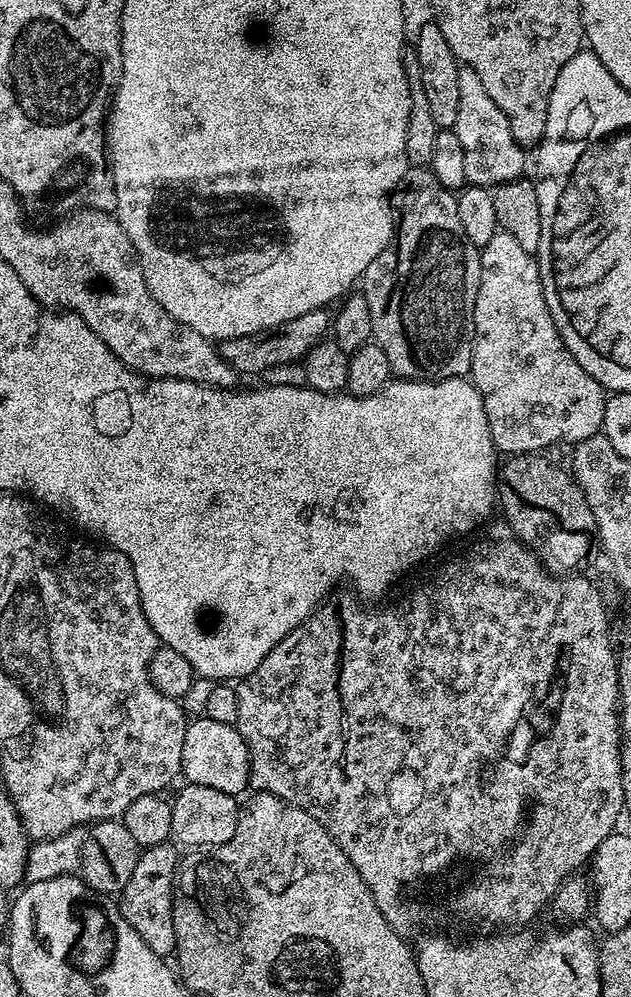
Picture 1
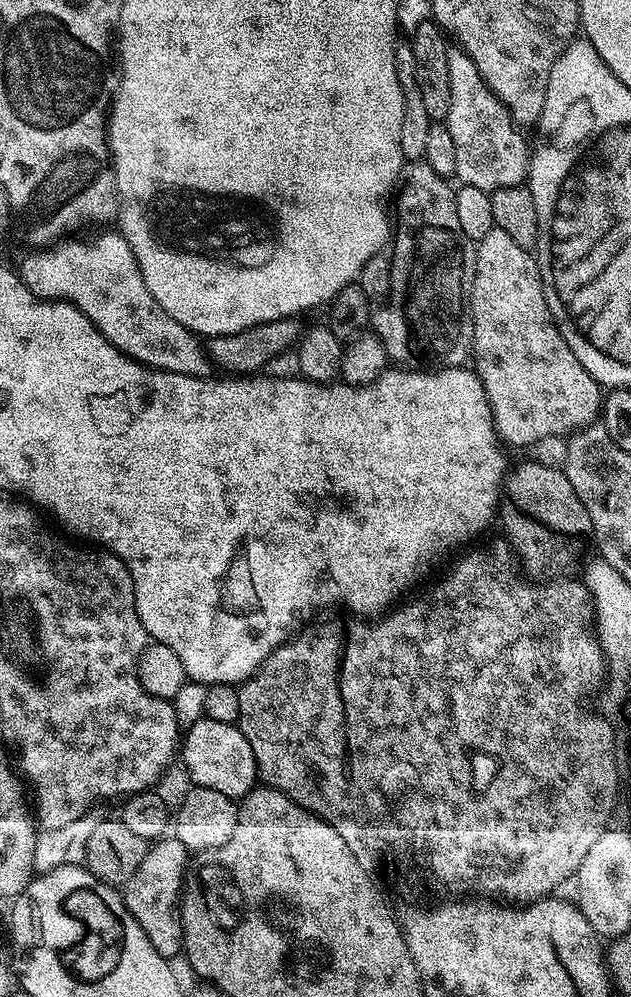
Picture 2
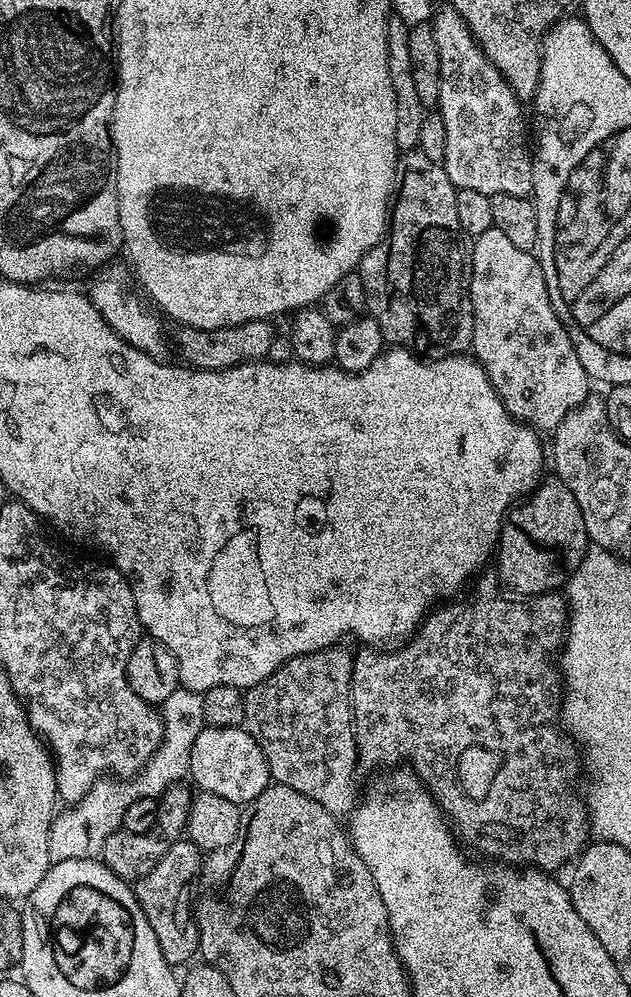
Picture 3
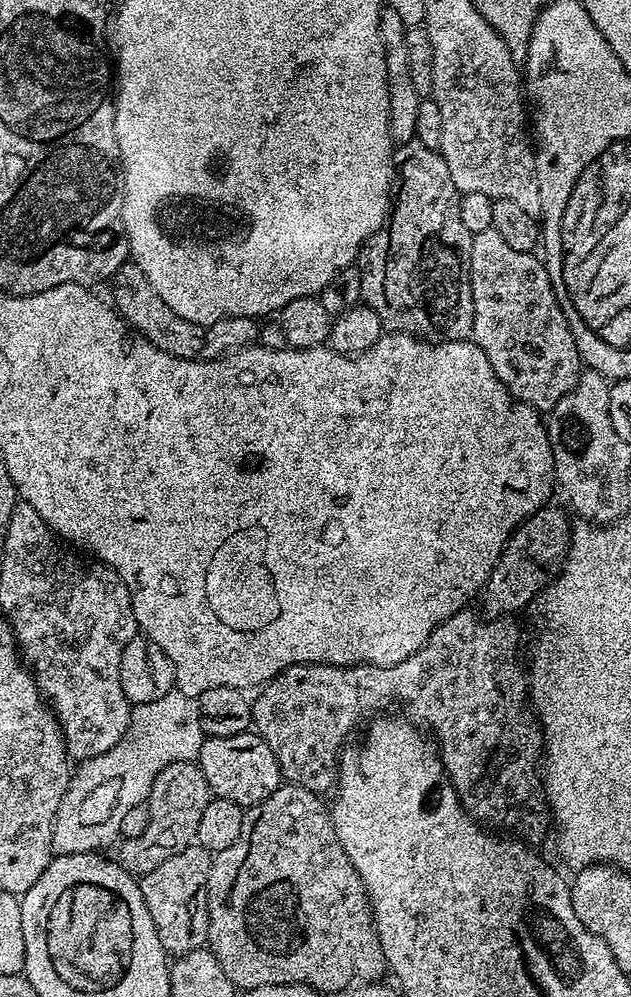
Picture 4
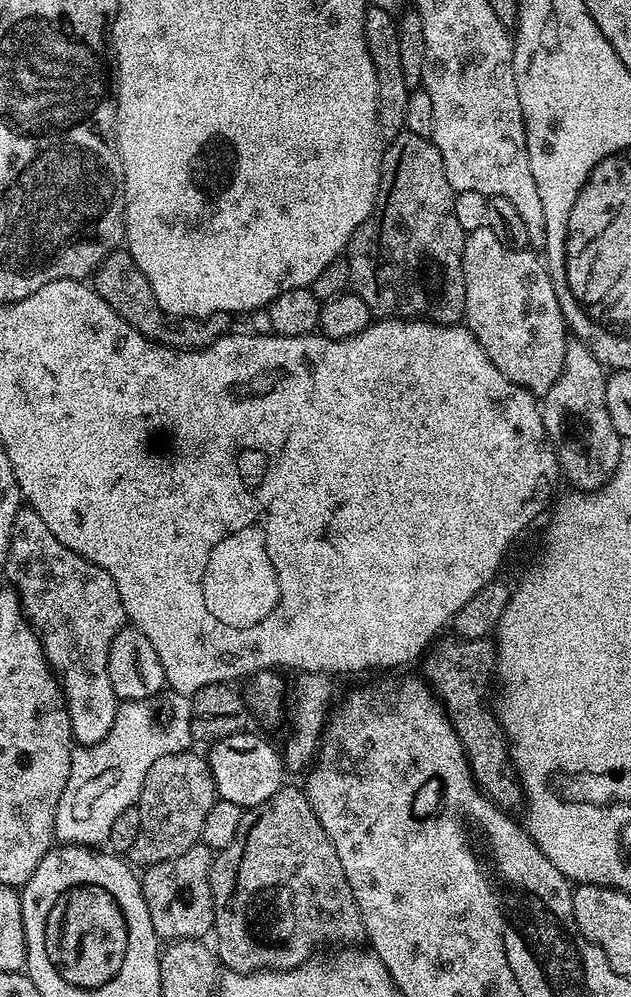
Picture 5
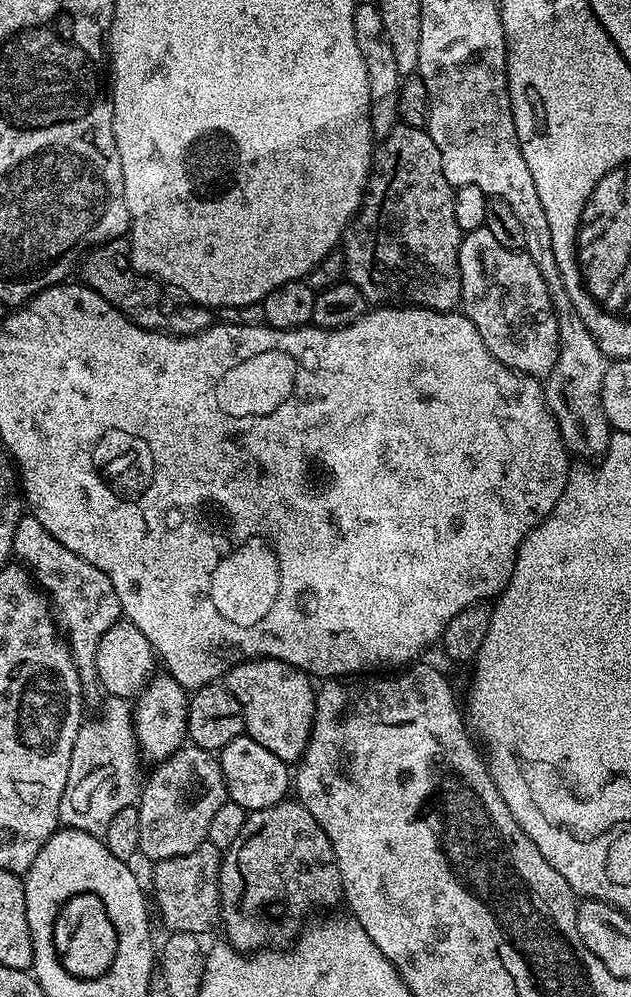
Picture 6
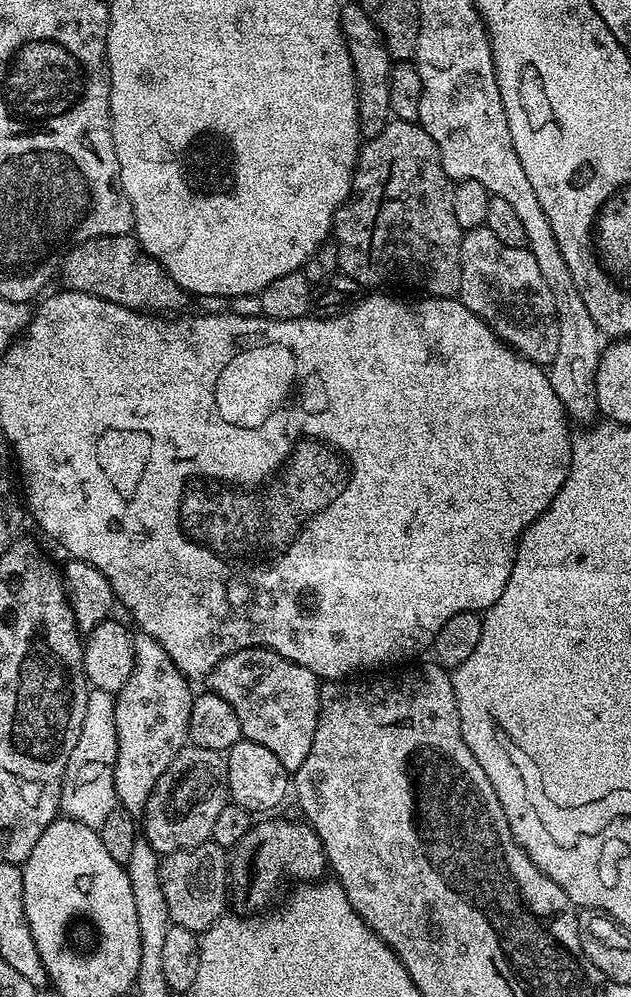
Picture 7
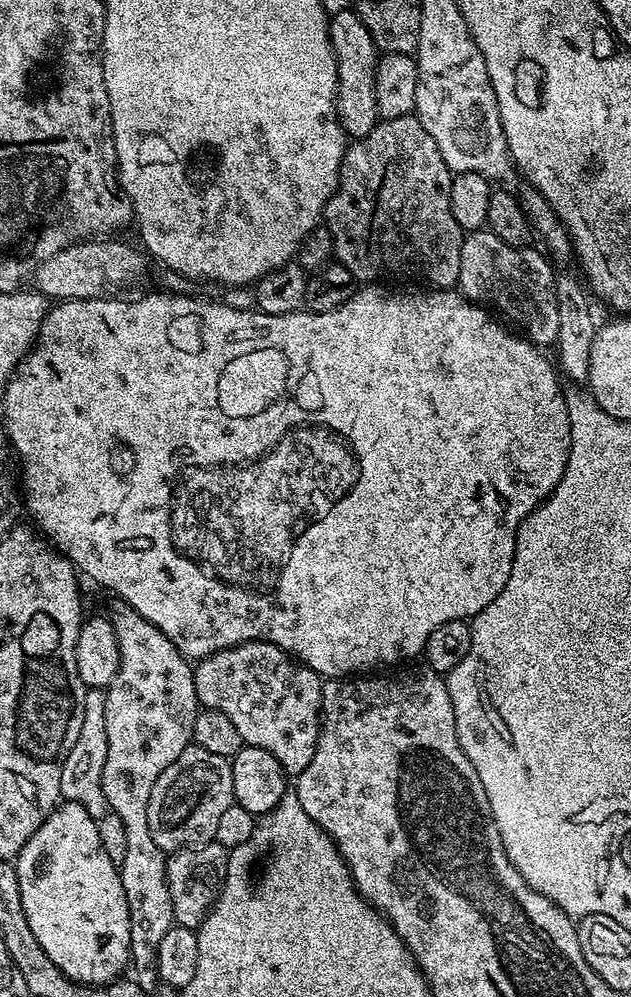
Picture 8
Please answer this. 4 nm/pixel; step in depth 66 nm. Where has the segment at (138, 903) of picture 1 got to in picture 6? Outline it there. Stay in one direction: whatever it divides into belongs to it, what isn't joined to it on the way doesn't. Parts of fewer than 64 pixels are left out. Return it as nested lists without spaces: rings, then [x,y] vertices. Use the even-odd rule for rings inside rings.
[[[202,843],[198,850],[190,850],[190,854],[182,854],[174,858],[157,860],[151,865],[152,868],[152,892],[156,895],[154,908],[160,911],[160,920],[168,927],[169,933],[195,932],[205,934],[212,927],[220,924],[220,861],[221,849],[210,843]]]

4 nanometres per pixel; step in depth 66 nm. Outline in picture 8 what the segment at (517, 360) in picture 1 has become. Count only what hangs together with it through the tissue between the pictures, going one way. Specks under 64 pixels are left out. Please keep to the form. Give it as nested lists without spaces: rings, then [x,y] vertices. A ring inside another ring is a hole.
[[[487,230],[467,233],[462,242],[458,288],[466,299],[487,306],[501,321],[523,333],[531,343],[552,346],[558,334],[557,275],[552,272],[549,257],[537,248],[515,248]]]

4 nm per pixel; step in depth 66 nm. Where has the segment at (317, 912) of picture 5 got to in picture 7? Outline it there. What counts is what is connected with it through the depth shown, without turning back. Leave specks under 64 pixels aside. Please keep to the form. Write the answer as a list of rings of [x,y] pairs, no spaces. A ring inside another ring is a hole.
[[[272,818],[257,819],[246,834],[246,838],[242,838],[242,842],[238,842],[230,852],[228,861],[230,904],[240,914],[263,913],[271,905],[268,903],[275,898],[276,891],[287,880],[316,882],[325,875],[329,867],[328,856],[324,853],[322,842],[311,824],[300,818],[268,819]]]

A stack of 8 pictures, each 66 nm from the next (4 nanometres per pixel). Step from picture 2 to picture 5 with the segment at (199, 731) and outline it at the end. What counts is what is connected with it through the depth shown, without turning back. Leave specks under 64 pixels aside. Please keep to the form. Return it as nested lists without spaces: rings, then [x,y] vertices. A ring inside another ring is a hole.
[[[245,730],[238,734],[230,734],[230,738],[222,738],[211,745],[206,752],[208,765],[214,774],[214,786],[217,797],[226,802],[234,802],[245,810],[258,806],[278,790],[285,787],[286,769],[283,755],[268,740],[255,736],[252,730]]]

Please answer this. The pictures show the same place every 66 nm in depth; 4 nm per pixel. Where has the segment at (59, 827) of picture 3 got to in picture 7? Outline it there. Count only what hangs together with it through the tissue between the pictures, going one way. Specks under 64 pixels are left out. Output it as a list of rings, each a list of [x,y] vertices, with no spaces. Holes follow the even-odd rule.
[[[92,688],[86,698],[86,718],[82,718],[82,734],[78,734],[78,746],[70,750],[70,762],[66,762],[66,774],[60,791],[60,812],[67,819],[77,820],[99,830],[102,822],[118,807],[114,790],[114,766],[118,754],[118,738],[114,726],[113,693]]]

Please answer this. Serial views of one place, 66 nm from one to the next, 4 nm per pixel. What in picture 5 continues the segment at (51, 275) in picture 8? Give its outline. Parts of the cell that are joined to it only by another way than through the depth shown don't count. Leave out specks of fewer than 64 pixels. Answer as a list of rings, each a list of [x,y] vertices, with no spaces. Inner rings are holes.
[[[127,250],[111,252],[96,268],[94,273],[94,287],[98,295],[105,300],[112,309],[134,330],[141,332],[147,340],[153,340],[155,344],[163,344],[166,348],[177,350],[199,350],[210,346],[218,338],[229,335],[229,313],[219,312],[209,316],[171,316],[158,306],[158,298],[154,298],[154,290],[150,290],[150,282],[138,270],[132,256]]]

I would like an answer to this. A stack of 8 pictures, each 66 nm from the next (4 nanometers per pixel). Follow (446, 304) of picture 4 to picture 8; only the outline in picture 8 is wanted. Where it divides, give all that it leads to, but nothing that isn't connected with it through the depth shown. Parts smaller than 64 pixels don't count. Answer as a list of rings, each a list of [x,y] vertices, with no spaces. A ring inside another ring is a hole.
[[[415,115],[394,118],[393,120],[381,119],[370,134],[361,140],[352,140],[344,149],[342,166],[340,167],[340,184],[336,187],[336,193],[326,202],[322,217],[323,227],[330,230],[332,235],[332,251],[335,259],[358,282],[384,282],[387,276],[413,276],[416,280],[429,280],[429,285],[435,286],[440,290],[452,290],[459,285],[460,267],[462,266],[462,242],[466,235],[463,228],[454,222],[454,214],[450,210],[450,186],[454,173],[442,162],[442,154],[438,150],[438,145],[434,143],[434,138],[426,134],[422,122],[416,119]]]

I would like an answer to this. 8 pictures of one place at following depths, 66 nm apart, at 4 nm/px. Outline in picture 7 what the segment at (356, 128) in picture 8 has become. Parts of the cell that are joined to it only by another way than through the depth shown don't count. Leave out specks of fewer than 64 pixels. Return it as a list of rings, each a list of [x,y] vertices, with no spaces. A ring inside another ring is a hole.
[[[359,2],[345,3],[340,10],[340,25],[346,38],[346,46],[350,50],[350,58],[356,75],[356,105],[360,115],[360,134],[365,141],[373,140],[390,122],[392,107],[390,106],[390,78],[394,61],[384,44],[378,26],[362,10]]]

